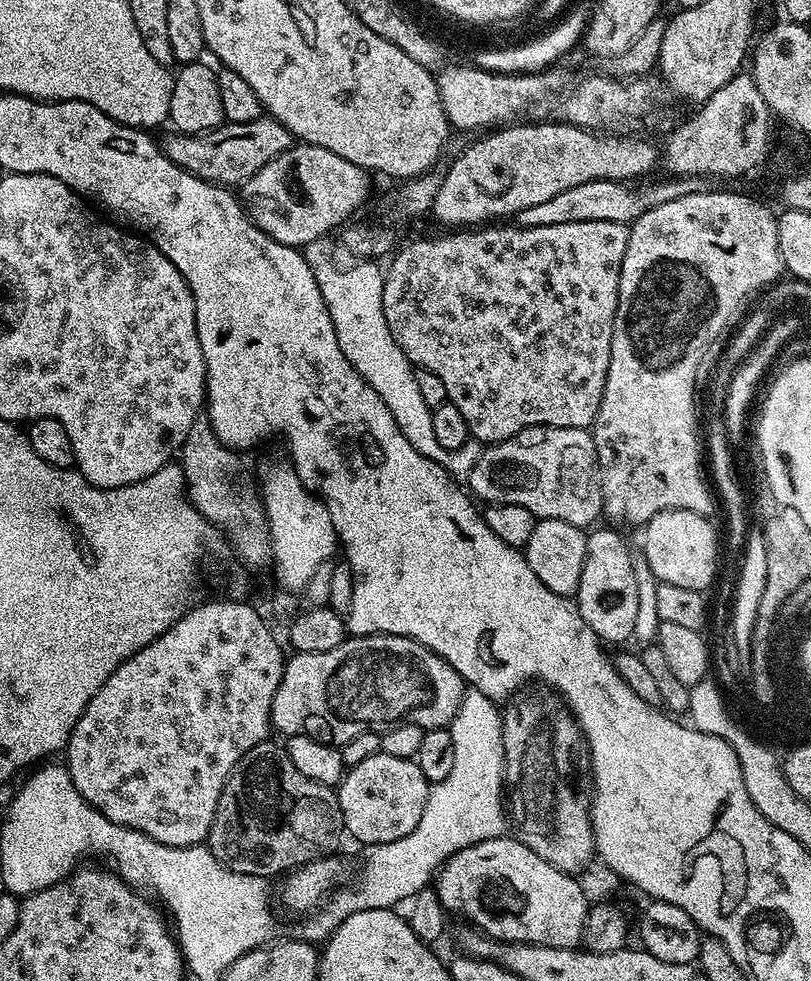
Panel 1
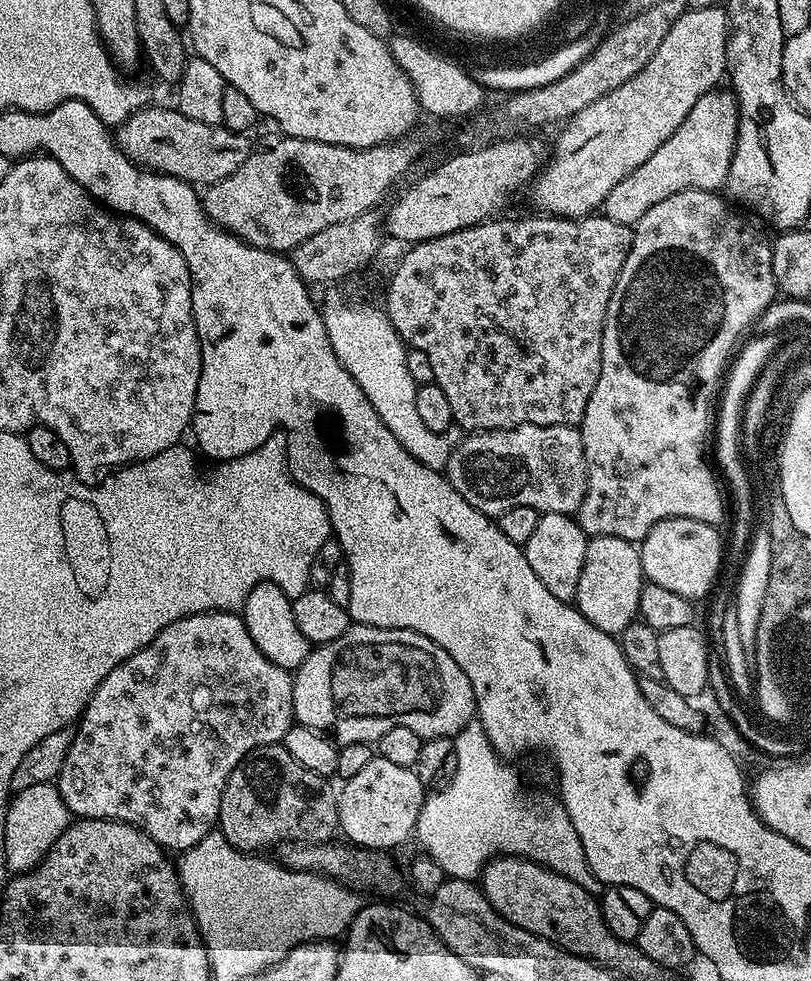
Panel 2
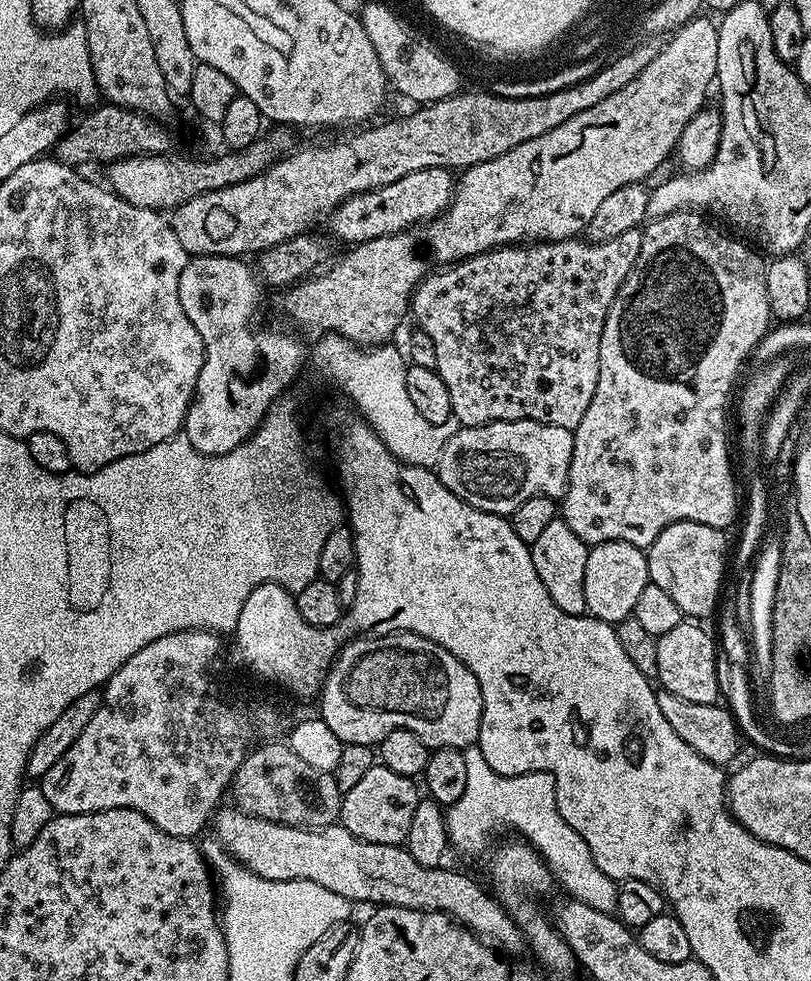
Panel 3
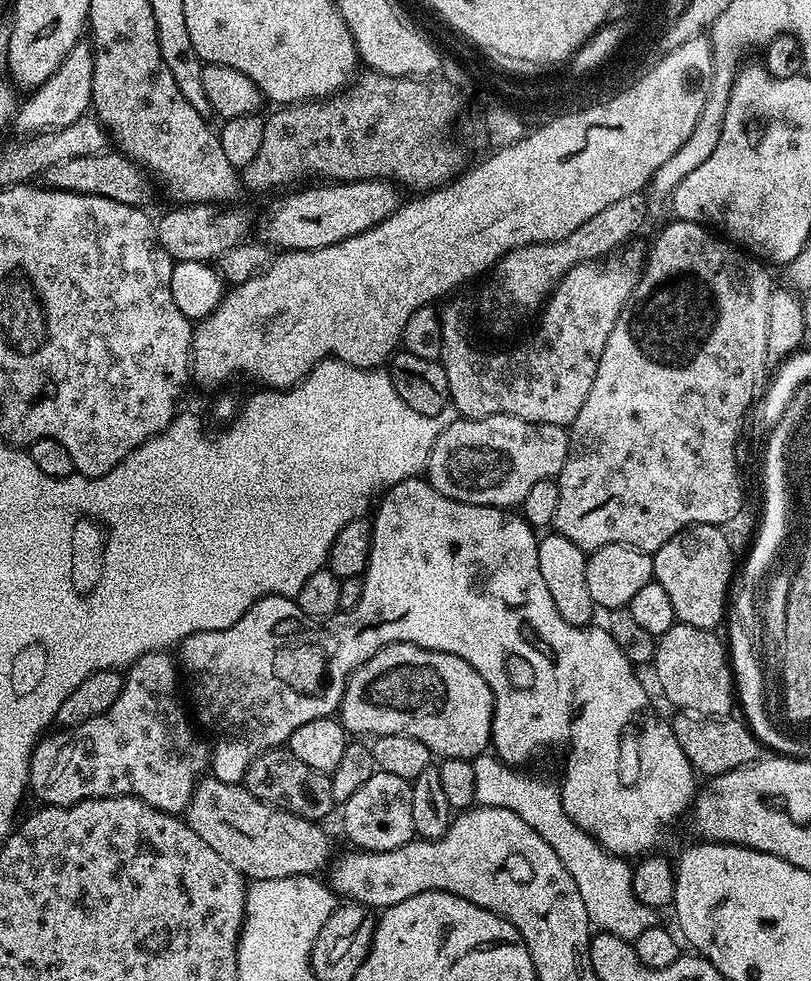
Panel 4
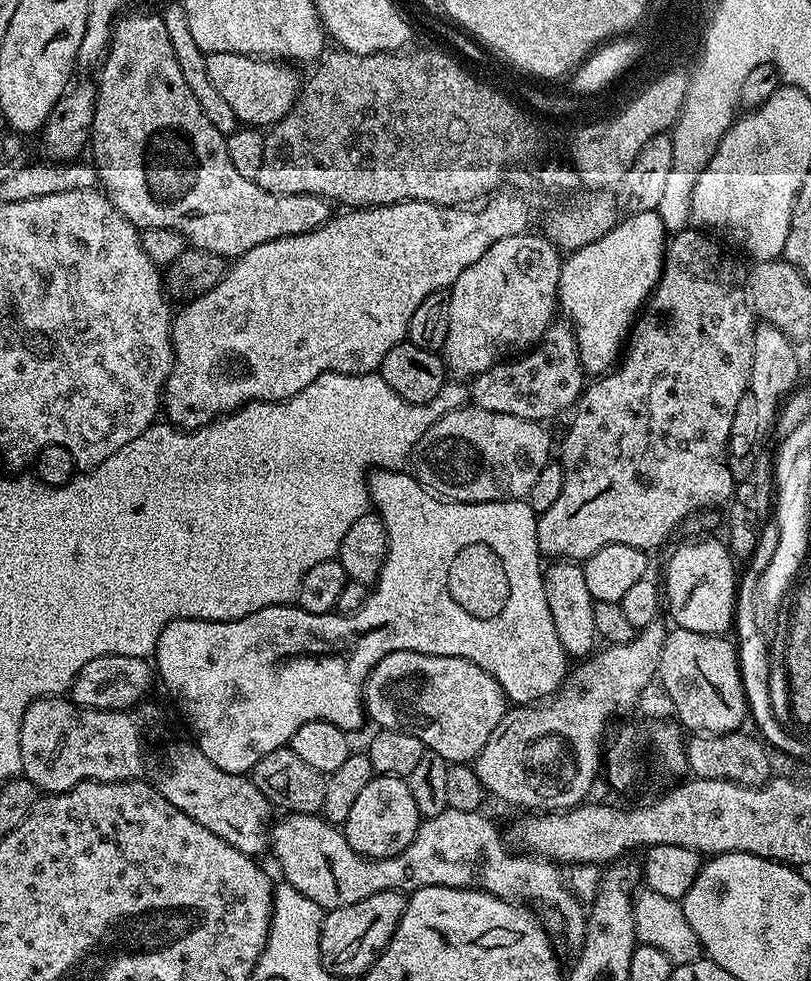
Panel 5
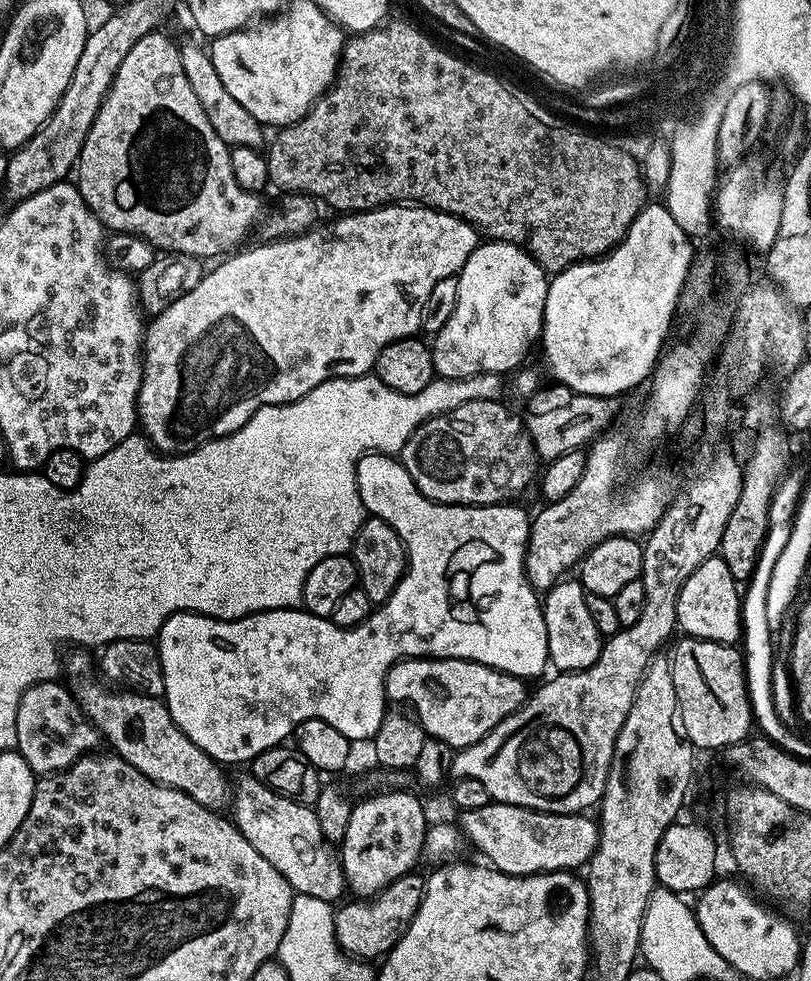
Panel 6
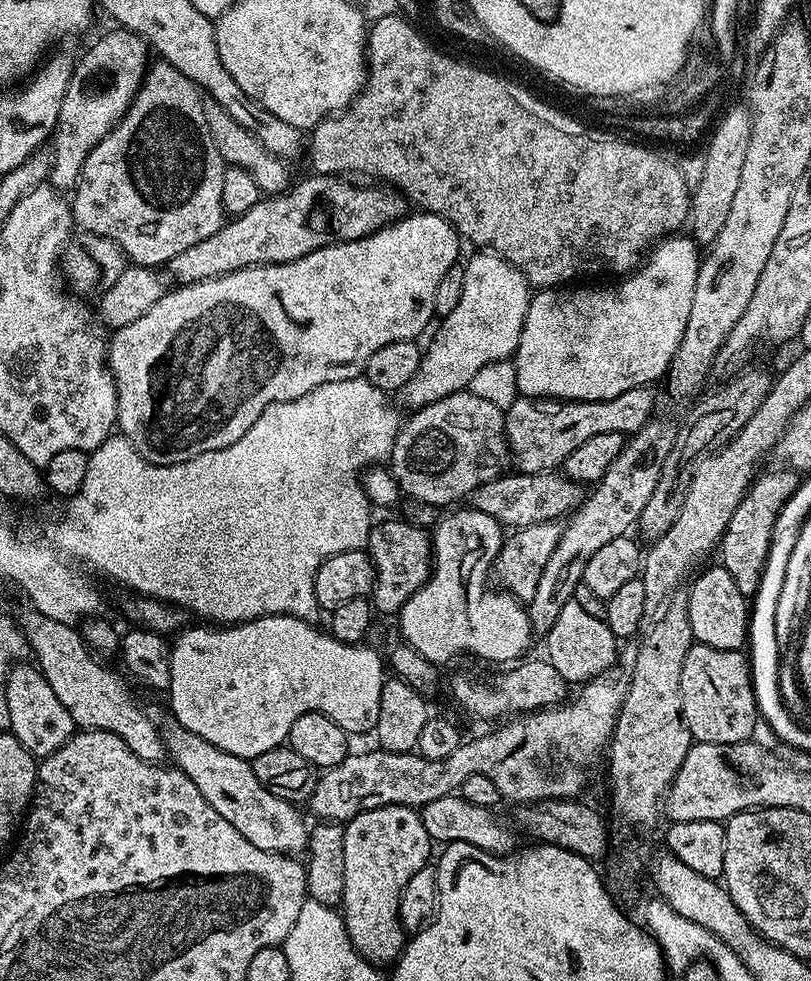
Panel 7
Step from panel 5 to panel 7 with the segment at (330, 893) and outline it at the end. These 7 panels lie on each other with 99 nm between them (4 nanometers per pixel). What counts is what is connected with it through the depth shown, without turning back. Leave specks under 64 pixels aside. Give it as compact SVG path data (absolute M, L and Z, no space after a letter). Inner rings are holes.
M169 722L163 725L164 750L167 759L175 767L198 786L198 794L246 838L246 842L254 842L258 850L267 852L283 852L285 854L300 854L308 847L309 825L304 824L295 803L283 800L274 795L254 774L251 763L229 752L223 752L218 746L206 742L198 734L186 730L181 724Z

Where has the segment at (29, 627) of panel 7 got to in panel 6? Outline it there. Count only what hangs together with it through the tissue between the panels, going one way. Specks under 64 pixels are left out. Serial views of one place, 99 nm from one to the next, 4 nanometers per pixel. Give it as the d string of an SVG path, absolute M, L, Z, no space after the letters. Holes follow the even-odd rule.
M76 650L72 657L67 657L66 672L76 681L70 684L76 702L84 711L84 716L92 723L101 737L108 739L113 753L121 756L134 770L146 774L159 784L170 786L174 790L182 790L194 802L213 810L224 810L230 804L230 784L224 777L225 769L211 760L193 740L182 734L180 727L170 718L170 710L163 699L148 697L146 694L131 690L115 692L115 687L107 683L99 684L91 680L87 672L94 668L87 651Z

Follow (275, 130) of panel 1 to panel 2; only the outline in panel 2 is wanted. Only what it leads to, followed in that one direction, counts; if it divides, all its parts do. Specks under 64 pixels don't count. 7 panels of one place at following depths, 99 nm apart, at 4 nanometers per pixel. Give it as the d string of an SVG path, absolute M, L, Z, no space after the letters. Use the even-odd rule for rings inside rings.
M175 107L139 108L126 122L118 125L114 132L116 144L136 165L154 172L164 172L193 186L207 186L230 178L242 162L251 156L254 145L243 132L232 132L218 124L194 122L186 118Z

